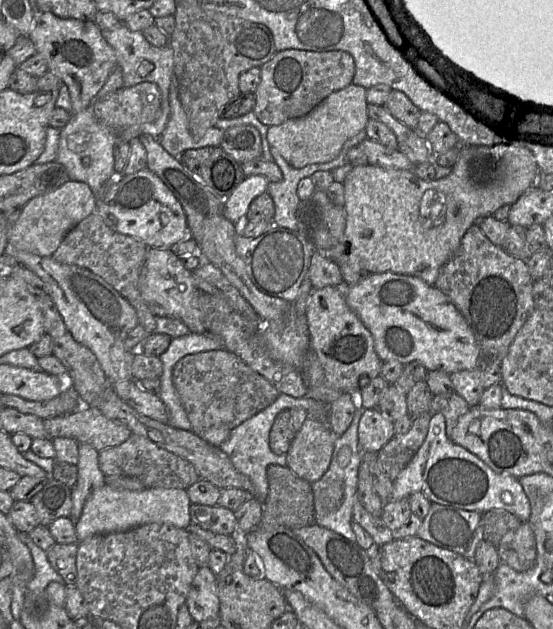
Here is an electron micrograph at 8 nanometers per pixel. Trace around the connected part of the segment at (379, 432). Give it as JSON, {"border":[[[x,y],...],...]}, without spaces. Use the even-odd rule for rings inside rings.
{"border":[[[378,408],[364,409],[358,424],[362,452],[378,453],[395,434],[393,422]]]}

